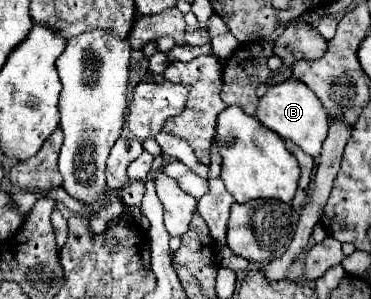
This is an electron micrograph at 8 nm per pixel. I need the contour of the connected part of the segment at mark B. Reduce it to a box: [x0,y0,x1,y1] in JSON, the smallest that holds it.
[256,78,328,158]

